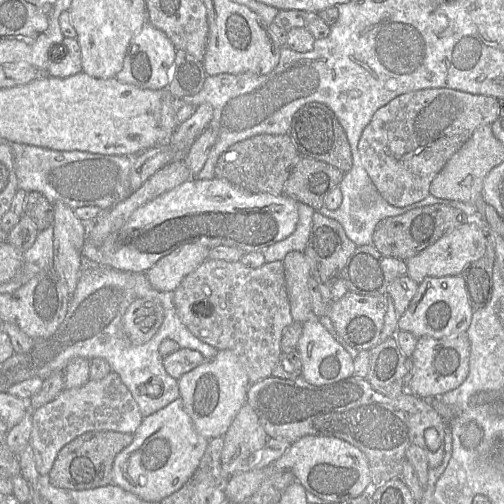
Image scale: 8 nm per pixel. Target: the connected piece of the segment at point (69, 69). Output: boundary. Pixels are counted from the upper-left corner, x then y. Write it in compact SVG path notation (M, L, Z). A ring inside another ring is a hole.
M67 38L63 40L63 46L53 49L53 61L50 62L47 76L56 78L67 78L82 72L81 48L77 38Z

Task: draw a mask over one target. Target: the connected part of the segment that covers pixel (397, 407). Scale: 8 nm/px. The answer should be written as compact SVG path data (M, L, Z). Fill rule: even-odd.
M271 375L249 386L246 403L253 408L270 438L284 439L292 444L306 435L328 436L354 445L368 459L372 487L378 487L393 478L400 478L403 463L407 461L406 450L412 444L425 450L429 468L438 467L444 457L443 438L448 431L448 423L432 408L429 400L408 391L394 398L385 396L375 391L366 378L350 376L330 384L313 385L301 376L282 379ZM428 428L434 428L439 434L440 447L434 452L427 448L424 439L424 432Z

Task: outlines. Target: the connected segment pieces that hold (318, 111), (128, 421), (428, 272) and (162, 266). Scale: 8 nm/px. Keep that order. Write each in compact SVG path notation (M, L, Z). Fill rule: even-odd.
M319 102L304 105L293 116L288 134L301 156L326 162L344 173L351 169L352 154L346 133L327 105Z
M111 371L100 380L64 389L54 400L32 411L32 447L36 468L47 476L59 451L78 436L91 431L114 431L134 434L143 421L139 406L120 376Z
M470 219L442 236L434 244L428 246L417 255L406 260L406 275L418 284L426 277L460 275L467 264L480 259L484 255L487 247L487 235L484 223Z
M185 244L158 260L146 277L157 291L175 291L188 274L209 259L209 251L200 244Z

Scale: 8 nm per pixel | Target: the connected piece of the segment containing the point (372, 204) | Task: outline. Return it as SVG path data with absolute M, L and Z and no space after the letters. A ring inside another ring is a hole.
M360 169L360 173L354 179L351 179L351 181L347 184L347 188L340 190L342 192L341 205L335 210L329 210L325 206L322 206L318 212L338 221L342 225L347 237L354 242L356 246L372 244L372 236L375 227L382 219L397 216L411 209L429 204L444 204L450 206L447 199L437 198L431 194L423 200L405 207L393 206L384 200L384 198L380 195L368 173L364 169Z

